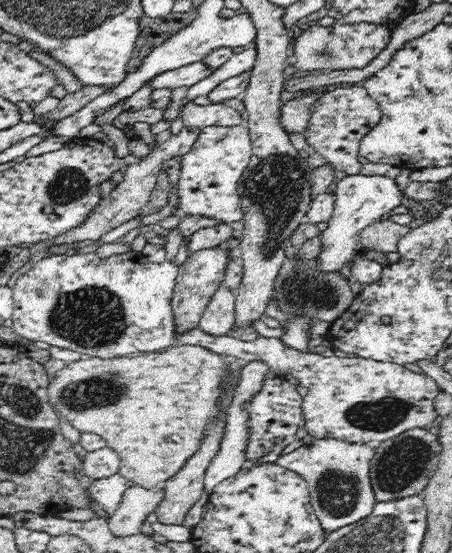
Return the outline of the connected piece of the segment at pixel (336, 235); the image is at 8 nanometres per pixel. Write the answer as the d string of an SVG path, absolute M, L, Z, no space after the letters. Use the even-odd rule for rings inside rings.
M347 175L334 187L335 206L328 226L321 231L321 250L317 255L317 266L321 271L340 271L344 264L352 260L356 251L356 235L366 229L370 223L378 220L398 207L404 196L398 189L394 177L385 175Z

